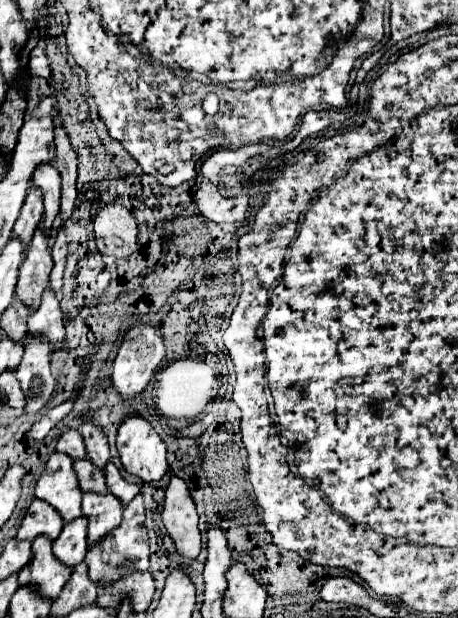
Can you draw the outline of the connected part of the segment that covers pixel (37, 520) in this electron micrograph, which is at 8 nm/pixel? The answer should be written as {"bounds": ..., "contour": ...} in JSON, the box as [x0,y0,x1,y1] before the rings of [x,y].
{"bounds":[17,499,63,541],"contour":[[[35,499],[31,503],[25,519],[21,521],[21,527],[17,531],[17,539],[19,541],[33,541],[35,537],[45,535],[53,541],[61,533],[61,527],[63,527],[61,517],[53,511],[53,507]]]}

